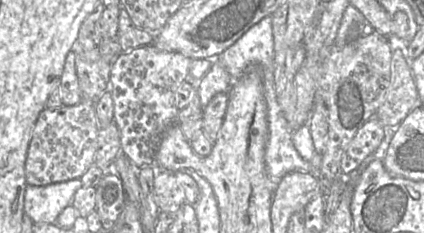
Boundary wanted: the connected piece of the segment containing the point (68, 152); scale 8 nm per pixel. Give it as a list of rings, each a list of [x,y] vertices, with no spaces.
[[[82,100],[73,106],[45,107],[32,130],[25,161],[28,185],[46,186],[80,178],[94,164],[99,124],[95,104]]]

